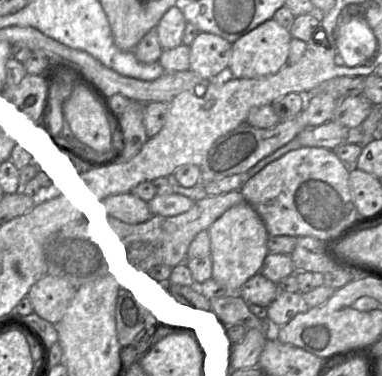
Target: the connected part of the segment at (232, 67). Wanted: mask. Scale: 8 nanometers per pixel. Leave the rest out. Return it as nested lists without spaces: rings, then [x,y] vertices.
[[[274,19],[265,21],[232,44],[232,55],[225,76],[249,79],[277,73],[288,63],[291,39],[290,31]]]

